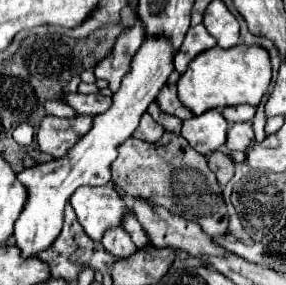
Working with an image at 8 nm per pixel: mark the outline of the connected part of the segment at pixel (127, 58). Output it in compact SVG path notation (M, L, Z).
M137 19L131 27L125 27L121 35L117 37L113 49L109 55L105 55L101 61L97 61L97 67L93 67L97 79L107 79L109 89L115 93L121 85L123 75L129 71L131 59L139 45L145 41L145 25Z

